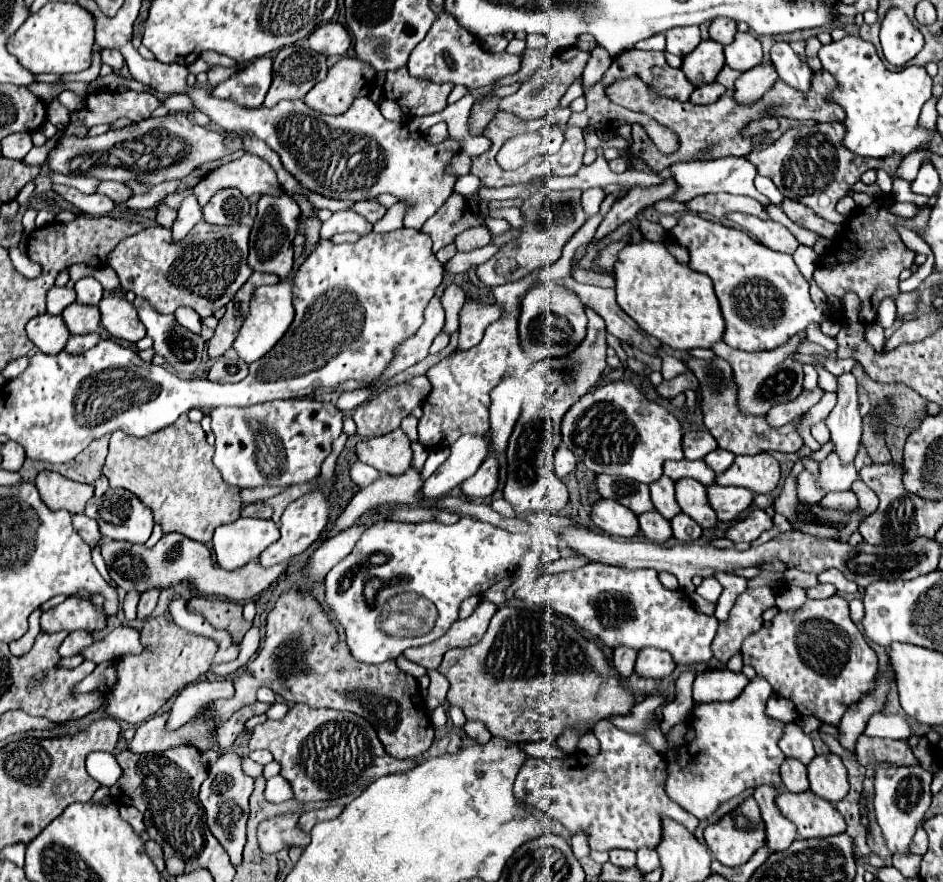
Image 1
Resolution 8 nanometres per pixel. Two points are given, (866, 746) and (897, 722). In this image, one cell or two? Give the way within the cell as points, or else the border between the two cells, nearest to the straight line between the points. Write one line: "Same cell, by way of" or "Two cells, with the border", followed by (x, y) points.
Two cells, with the border (863, 734), (868, 735), (869, 737), (880, 737), (907, 741)

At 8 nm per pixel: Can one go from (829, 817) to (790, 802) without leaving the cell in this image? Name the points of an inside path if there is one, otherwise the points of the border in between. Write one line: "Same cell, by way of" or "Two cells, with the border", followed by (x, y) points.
Same cell, by way of (807, 811)

